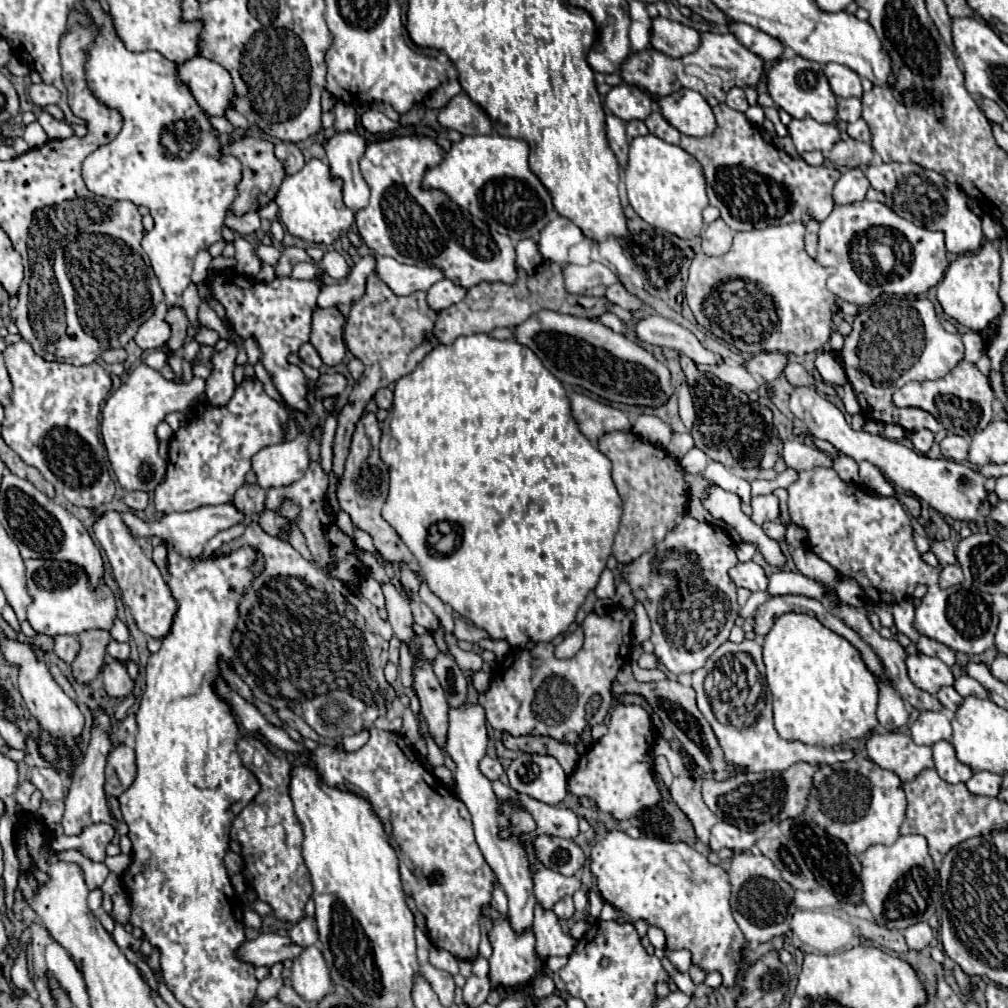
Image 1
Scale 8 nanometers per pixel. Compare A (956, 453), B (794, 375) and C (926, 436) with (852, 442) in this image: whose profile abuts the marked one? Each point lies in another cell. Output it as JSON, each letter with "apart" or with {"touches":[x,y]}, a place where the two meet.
{"A":{"touches":[954,460]},"B":{"touches":[811,386]},"C":{"touches":[918,452]}}

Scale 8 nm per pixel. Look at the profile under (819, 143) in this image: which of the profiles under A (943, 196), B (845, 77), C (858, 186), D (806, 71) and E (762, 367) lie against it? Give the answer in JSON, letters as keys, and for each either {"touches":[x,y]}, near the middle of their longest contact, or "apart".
{"A":"apart","B":"apart","C":"apart","D":{"touches":[815,120]},"E":"apart"}

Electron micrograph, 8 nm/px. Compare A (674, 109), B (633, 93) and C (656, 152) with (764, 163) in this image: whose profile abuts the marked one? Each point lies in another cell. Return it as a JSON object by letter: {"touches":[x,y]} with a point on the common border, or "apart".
{"A":{"touches":[688,134]},"B":{"touches":[649,114]},"C":{"touches":[689,154]}}

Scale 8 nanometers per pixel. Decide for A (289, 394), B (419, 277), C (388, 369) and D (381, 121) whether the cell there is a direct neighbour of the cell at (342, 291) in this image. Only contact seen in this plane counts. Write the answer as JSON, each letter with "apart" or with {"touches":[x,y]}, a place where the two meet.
{"A":{"touches":[316,298]},"B":{"touches":[376,264]},"C":{"touches":[364,288]},"D":"apart"}

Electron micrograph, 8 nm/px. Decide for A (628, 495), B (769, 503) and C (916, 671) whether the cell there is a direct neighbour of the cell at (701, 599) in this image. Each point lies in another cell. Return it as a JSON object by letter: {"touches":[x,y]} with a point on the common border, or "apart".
{"A":{"touches":[657,543]},"B":"apart","C":"apart"}

